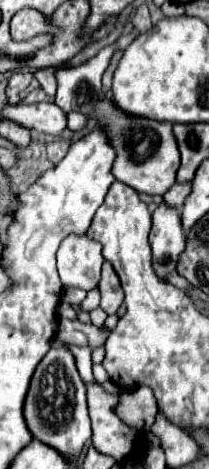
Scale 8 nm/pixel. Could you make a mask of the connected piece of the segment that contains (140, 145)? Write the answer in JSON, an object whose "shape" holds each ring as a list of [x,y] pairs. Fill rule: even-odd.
{"shape":[[[133,31],[131,35],[121,35],[113,45],[103,47],[93,59],[89,59],[83,65],[77,65],[73,69],[59,69],[57,71],[57,97],[55,103],[65,111],[81,111],[87,117],[95,117],[109,133],[111,145],[117,151],[117,159],[113,165],[113,175],[117,181],[131,185],[139,193],[147,195],[163,195],[169,191],[175,183],[175,175],[179,169],[179,149],[177,141],[173,137],[173,125],[169,123],[157,123],[151,119],[141,119],[141,117],[131,117],[115,109],[113,101],[107,99],[101,93],[101,75],[109,67],[109,61],[115,51],[123,51],[137,33]]]}

